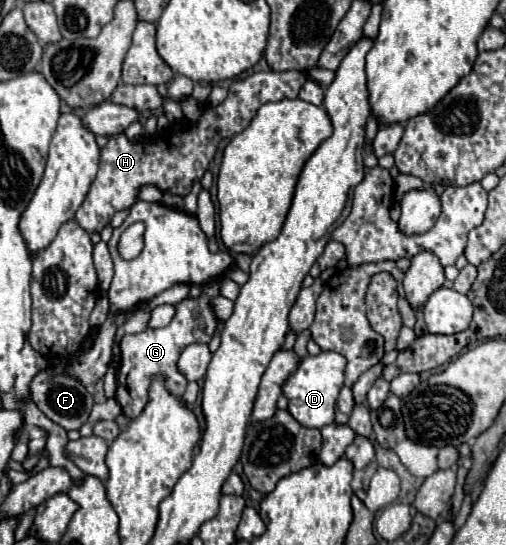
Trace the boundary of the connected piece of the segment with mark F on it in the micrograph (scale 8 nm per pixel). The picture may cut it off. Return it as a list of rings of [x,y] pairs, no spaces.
[[[65,362],[57,364],[53,370],[41,370],[29,384],[29,394],[33,398],[33,402],[39,406],[39,410],[51,418],[53,422],[57,422],[59,426],[63,426],[65,430],[79,430],[81,424],[85,424],[91,406],[95,404],[93,396],[87,392],[87,388],[79,382],[79,380],[71,380],[69,376],[63,374],[63,370],[67,368]]]

